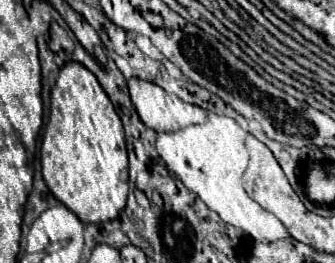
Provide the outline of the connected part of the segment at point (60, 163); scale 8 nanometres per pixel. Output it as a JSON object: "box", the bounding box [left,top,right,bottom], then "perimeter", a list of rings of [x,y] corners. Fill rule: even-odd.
{"box":[40,63,130,223],"perimeter":[[[80,63],[60,69],[40,157],[48,189],[70,211],[76,211],[82,223],[114,221],[124,211],[130,189],[124,129],[106,91]]]}

